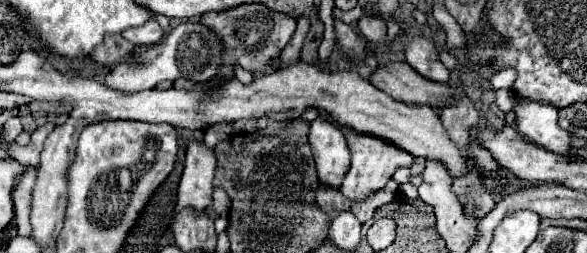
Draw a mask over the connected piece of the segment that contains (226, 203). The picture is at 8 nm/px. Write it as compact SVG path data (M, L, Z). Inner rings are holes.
M222 188L213 191L213 211L217 216L227 217L230 212L231 201Z

